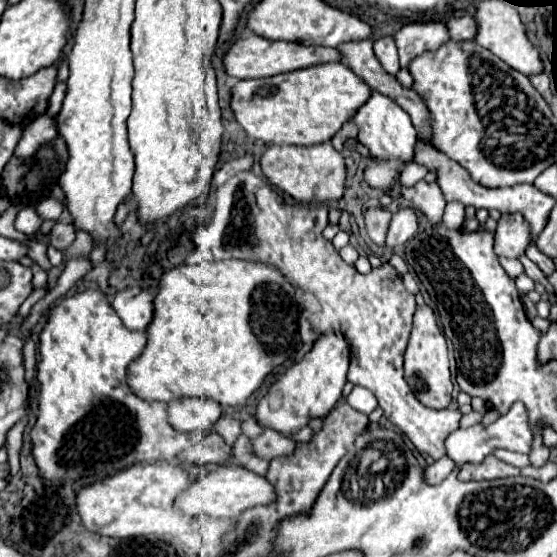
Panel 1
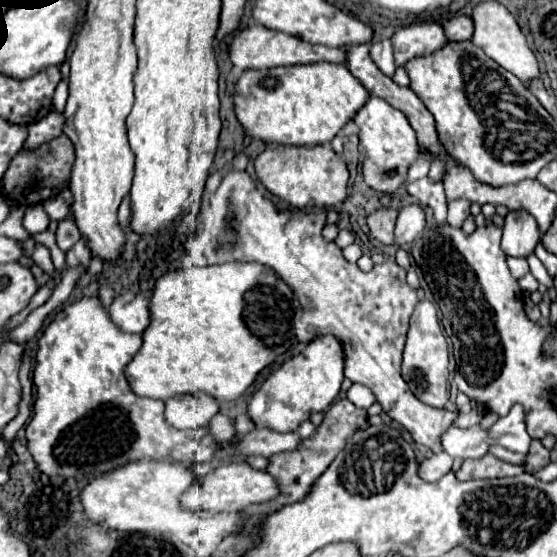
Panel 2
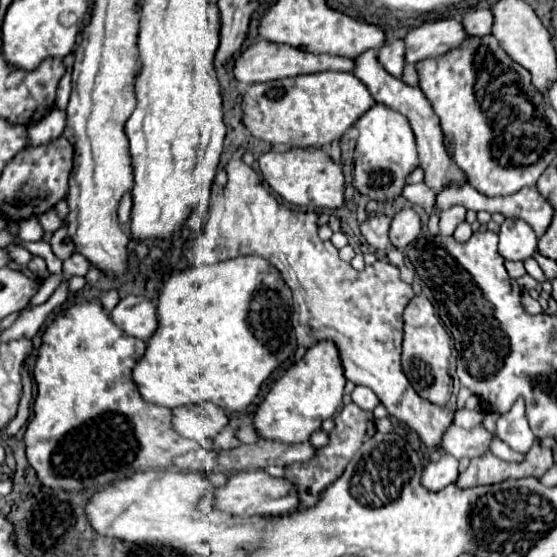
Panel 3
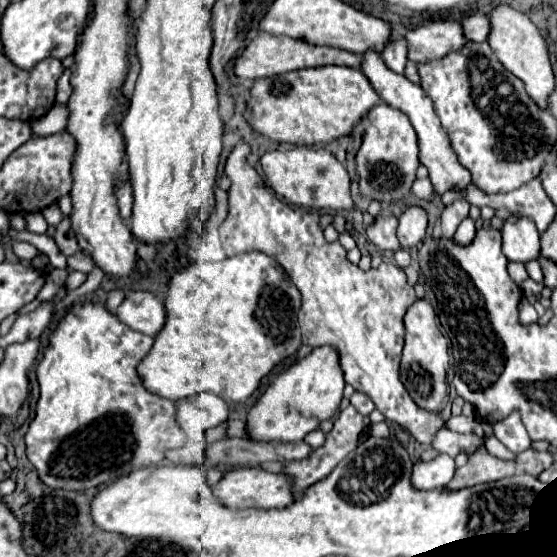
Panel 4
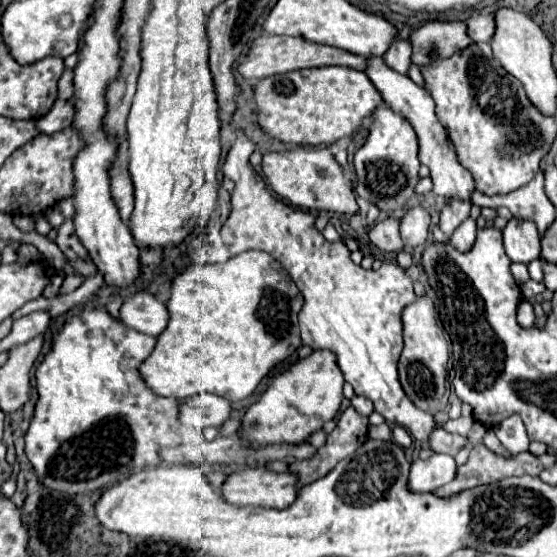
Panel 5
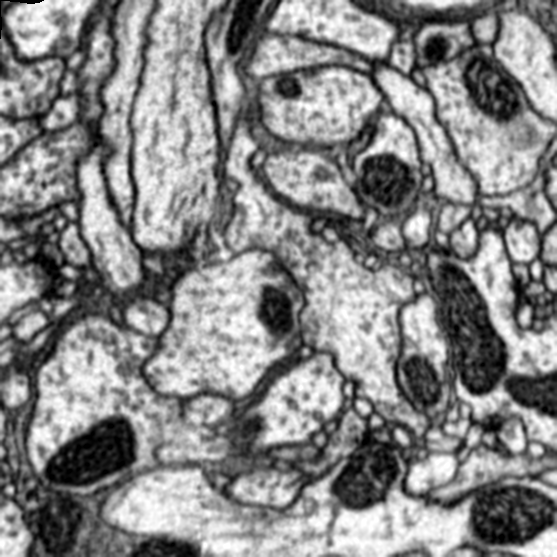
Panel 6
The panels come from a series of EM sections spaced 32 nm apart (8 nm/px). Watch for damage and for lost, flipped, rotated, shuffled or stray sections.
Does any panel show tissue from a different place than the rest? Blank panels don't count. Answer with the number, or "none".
none

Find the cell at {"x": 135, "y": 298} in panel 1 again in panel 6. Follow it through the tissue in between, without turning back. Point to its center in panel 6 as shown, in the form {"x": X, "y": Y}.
{"x": 149, "y": 317}

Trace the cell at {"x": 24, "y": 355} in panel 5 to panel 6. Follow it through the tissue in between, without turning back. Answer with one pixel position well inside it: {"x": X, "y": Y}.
{"x": 16, "y": 389}

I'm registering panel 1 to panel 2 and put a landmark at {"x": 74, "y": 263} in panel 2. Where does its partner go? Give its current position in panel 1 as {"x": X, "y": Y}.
{"x": 72, "y": 261}

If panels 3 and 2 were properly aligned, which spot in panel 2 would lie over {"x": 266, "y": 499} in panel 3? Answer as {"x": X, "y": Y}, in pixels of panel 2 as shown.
{"x": 252, "y": 491}

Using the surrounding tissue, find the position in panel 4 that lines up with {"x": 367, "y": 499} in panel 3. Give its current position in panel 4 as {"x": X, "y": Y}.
{"x": 356, "y": 498}

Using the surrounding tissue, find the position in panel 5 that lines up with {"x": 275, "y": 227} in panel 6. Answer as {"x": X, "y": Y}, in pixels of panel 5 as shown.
{"x": 275, "y": 227}

